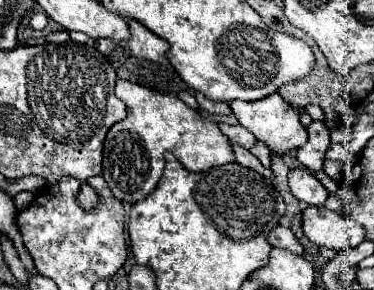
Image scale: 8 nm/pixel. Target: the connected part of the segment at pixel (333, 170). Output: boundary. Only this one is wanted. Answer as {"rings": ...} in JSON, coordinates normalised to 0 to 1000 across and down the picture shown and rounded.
{"rings":[[[866,552],[861,586],[866,586],[882,614],[909,621],[909,614],[914,614],[914,586],[920,586],[920,566],[914,566],[914,559],[893,559],[893,552]]]}

